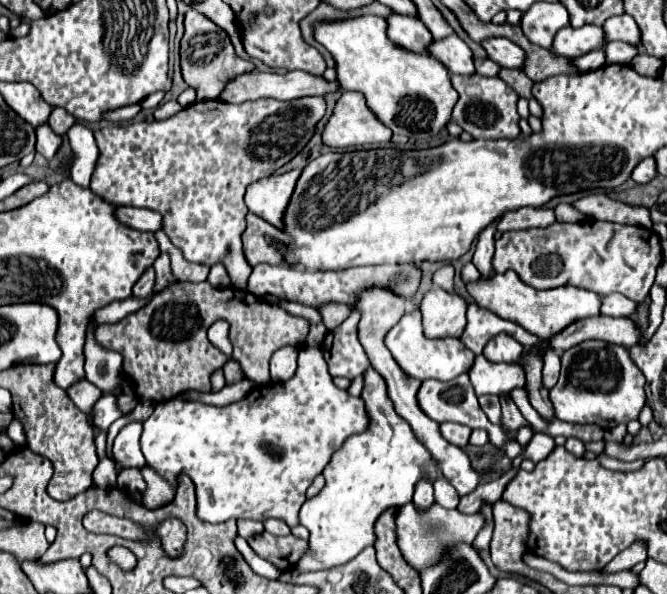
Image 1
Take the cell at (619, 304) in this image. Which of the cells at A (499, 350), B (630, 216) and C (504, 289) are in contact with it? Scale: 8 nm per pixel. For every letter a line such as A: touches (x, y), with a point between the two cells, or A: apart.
A: apart
B: apart
C: touches (599, 306)

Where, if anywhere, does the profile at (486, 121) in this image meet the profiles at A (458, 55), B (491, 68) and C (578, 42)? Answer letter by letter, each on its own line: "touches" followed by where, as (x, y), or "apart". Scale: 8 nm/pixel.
A: touches (463, 75)
B: touches (486, 75)
C: apart

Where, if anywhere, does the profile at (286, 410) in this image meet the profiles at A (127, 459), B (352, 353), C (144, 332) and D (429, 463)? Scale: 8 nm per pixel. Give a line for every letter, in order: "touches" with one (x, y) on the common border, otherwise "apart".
A: touches (143, 456)
B: touches (326, 363)
C: touches (166, 400)
D: touches (351, 435)

